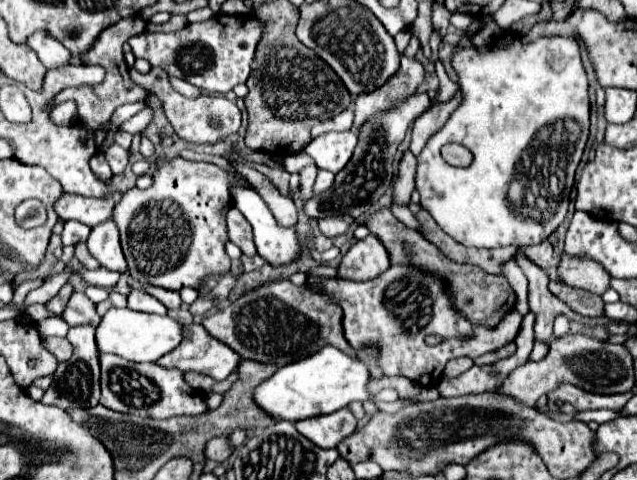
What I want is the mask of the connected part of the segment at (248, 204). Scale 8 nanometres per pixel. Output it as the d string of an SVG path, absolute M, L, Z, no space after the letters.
M234 183L234 185L230 185L230 195L234 197L234 207L238 207L242 211L242 215L250 221L250 225L254 229L256 249L270 265L284 265L284 263L292 263L294 259L298 259L298 255L304 251L304 245L296 237L294 227L288 227L288 229L278 227L272 213L270 213L270 209L266 207L264 199L254 189L248 189L248 187L242 187L242 185Z

